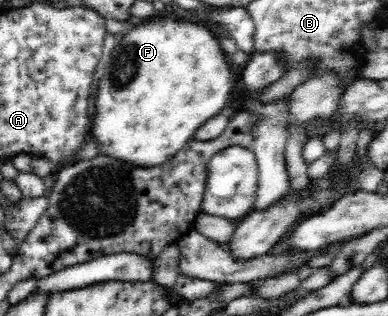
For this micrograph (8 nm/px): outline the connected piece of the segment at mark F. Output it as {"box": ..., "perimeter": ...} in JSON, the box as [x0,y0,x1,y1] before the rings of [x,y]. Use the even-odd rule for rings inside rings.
{"box":[91,16,237,167],"perimeter":[[[153,16],[143,21],[138,20],[126,34],[123,34],[116,40],[116,45],[112,49],[112,52],[110,52],[110,57],[111,60],[107,64],[107,69],[102,78],[99,79],[95,92],[94,108],[92,108],[91,140],[98,141],[100,154],[108,154],[114,158],[143,167],[160,164],[168,160],[171,156],[174,156],[174,154],[191,139],[190,136],[193,136],[194,131],[198,130],[199,126],[202,126],[208,118],[216,116],[226,108],[226,104],[228,104],[228,100],[230,100],[230,92],[234,90],[234,82],[237,81],[230,67],[231,58],[228,57],[222,49],[222,44],[220,43],[217,32],[212,31],[212,28],[206,28],[202,23],[194,23],[194,21],[186,19]]]}

